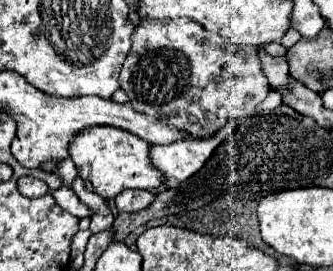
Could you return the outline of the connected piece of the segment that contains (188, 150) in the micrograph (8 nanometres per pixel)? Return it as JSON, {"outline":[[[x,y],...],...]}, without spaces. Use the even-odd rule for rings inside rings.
{"outline":[[[229,120],[213,138],[207,140],[177,140],[169,146],[151,146],[153,164],[167,176],[165,186],[177,188],[181,182],[197,174],[213,154],[215,146],[219,146],[224,138],[233,134],[242,121]]]}

